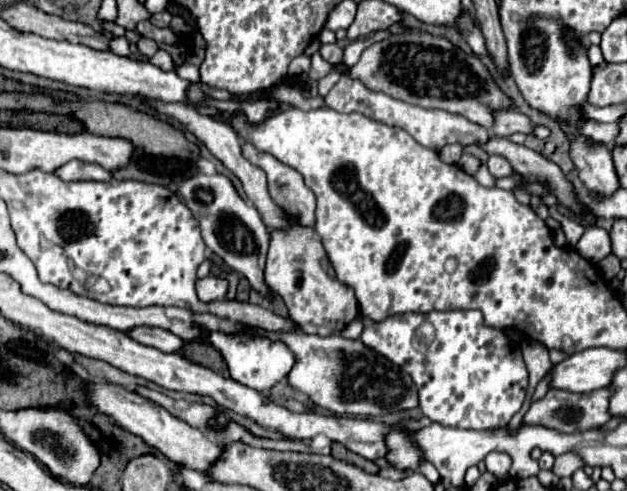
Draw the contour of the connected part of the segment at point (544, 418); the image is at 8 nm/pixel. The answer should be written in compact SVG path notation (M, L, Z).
M550 389L540 401L534 401L530 405L520 425L540 425L546 429L554 429L558 433L576 433L576 431L596 429L610 419L608 397L610 397L608 389L598 389L592 393L568 393L568 391Z

